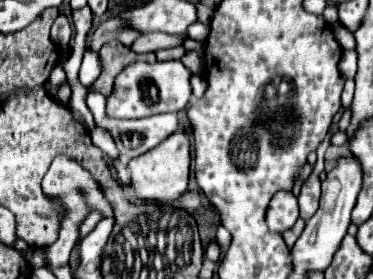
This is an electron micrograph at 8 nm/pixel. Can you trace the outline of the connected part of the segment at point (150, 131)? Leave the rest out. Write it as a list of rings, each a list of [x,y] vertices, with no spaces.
[[[158,114],[142,120],[114,120],[104,116],[100,128],[110,132],[122,156],[136,158],[166,140],[168,134],[174,134],[178,118],[176,114]]]

